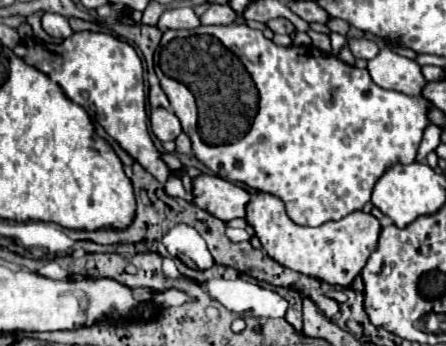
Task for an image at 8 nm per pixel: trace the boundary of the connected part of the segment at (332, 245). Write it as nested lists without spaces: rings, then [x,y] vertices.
[[[254,192],[248,206],[246,206],[246,222],[254,228],[256,236],[262,242],[264,252],[276,260],[278,264],[292,268],[296,272],[302,272],[306,276],[318,278],[322,282],[348,288],[354,278],[360,274],[364,264],[368,262],[370,254],[378,246],[378,234],[380,234],[380,220],[376,220],[372,214],[364,212],[352,212],[336,222],[326,222],[318,228],[298,226],[294,224],[286,208],[282,206],[280,198],[274,198],[266,192]]]

